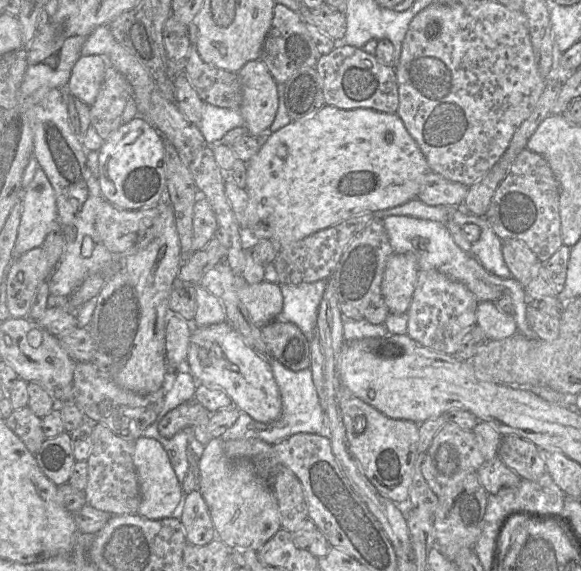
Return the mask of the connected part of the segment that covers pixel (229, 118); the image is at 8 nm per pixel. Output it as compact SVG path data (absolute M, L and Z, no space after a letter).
M204 102L202 118L196 126L206 142L213 145L220 142L228 131L244 125L239 109L221 108Z

